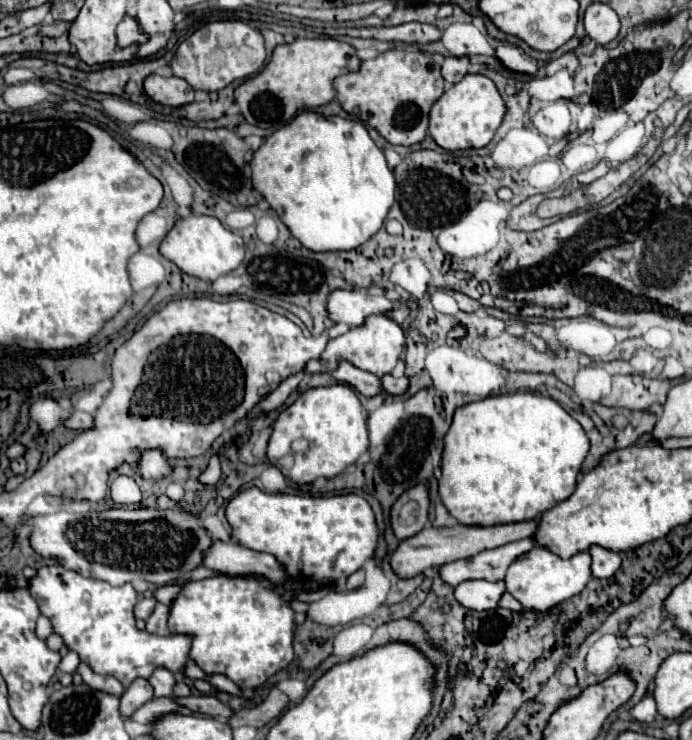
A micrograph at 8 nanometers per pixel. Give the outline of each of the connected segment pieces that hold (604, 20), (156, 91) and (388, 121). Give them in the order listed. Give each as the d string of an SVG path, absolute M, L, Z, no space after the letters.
M594 2L586 8L584 28L590 40L594 40L596 44L608 44L618 36L620 22L616 12L608 4Z
M152 74L144 80L144 90L154 102L166 104L166 106L184 106L194 100L192 86L186 80L176 76L164 78L164 76Z
M388 50L372 60L364 60L360 70L342 74L334 80L336 100L342 110L358 116L376 128L390 144L410 146L422 142L428 130L428 110L444 92L444 78L432 54L418 50Z

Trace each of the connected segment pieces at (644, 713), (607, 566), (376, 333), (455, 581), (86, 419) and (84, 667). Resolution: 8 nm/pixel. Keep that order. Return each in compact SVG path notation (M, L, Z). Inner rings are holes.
M644 696L644 698L642 698L642 700L640 700L632 710L630 710L630 714L632 714L634 720L644 722L644 724L650 724L650 722L658 716L654 698L652 698L652 696Z
M592 546L592 550L588 550L592 556L592 576L596 578L610 578L618 572L622 558L620 554L612 552L612 550L604 550L600 546Z
M374 314L372 318L368 318L368 322L364 322L364 326L358 328L350 328L346 334L334 338L328 342L328 346L324 348L320 358L314 358L306 364L304 374L318 374L318 372L334 372L336 366L342 360L352 362L356 368L372 372L376 376L386 376L394 370L400 352L404 348L404 334L400 330L400 326L396 322L392 322L388 316L384 314Z
M524 538L498 546L496 550L482 550L472 558L440 566L440 576L450 586L458 586L464 580L504 580L508 566L528 554L534 546L538 546L536 538Z
M72 410L70 418L66 418L66 420L62 422L62 426L72 428L72 430L86 430L86 428L92 428L92 416L86 414L86 412Z
M80 664L78 670L76 670L82 680L92 686L94 690L100 690L100 692L106 692L106 694L114 694L114 696L122 696L124 694L124 686L114 678L114 676L100 676L96 674L88 664Z

